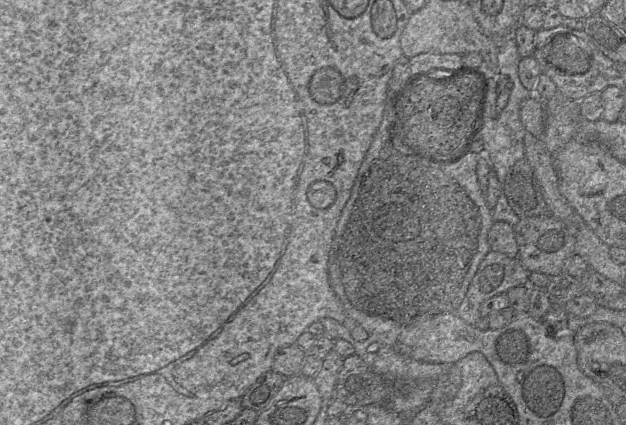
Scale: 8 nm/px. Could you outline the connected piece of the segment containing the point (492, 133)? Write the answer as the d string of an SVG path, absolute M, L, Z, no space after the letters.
M515 32L499 45L498 73L486 72L488 93L484 109L483 127L480 138L484 154L490 161L497 179L502 184L508 170L521 158L525 157L524 137L526 130L520 120L521 104L530 96L530 92L522 85L518 75L520 55L517 51Z

